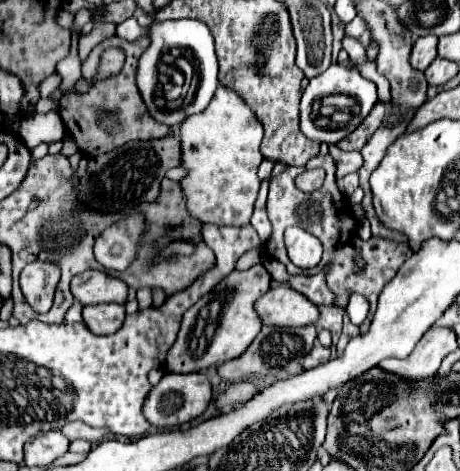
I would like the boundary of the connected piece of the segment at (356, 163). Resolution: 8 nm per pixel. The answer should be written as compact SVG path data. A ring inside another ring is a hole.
M329 145L329 155L337 165L337 181L347 173L355 173L363 165L363 157L359 151L341 151L337 145Z

